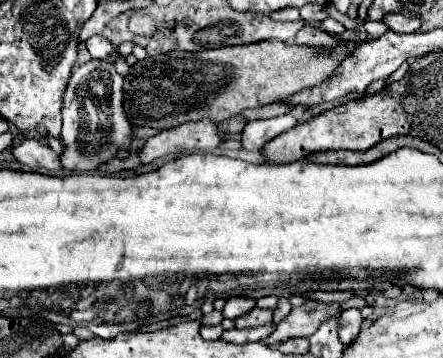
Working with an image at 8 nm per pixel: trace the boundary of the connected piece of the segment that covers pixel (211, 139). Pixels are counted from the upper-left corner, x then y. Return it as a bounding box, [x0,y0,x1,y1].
[141,120,225,164]

